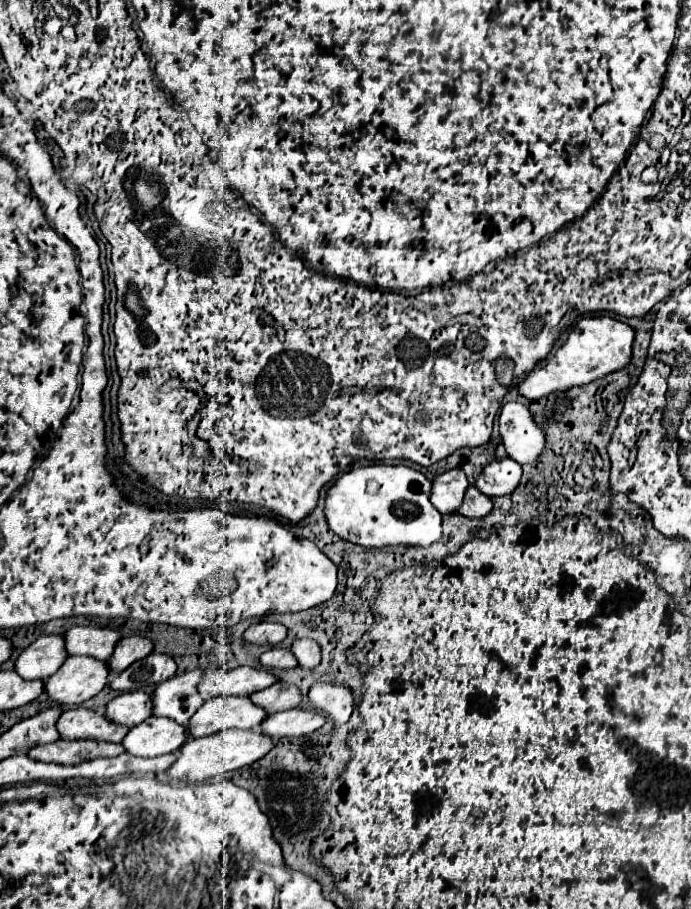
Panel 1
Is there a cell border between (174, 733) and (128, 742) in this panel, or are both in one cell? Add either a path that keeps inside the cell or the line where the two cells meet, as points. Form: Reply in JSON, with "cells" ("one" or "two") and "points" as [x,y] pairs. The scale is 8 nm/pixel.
{"cells":"one","points":[[164,727]]}

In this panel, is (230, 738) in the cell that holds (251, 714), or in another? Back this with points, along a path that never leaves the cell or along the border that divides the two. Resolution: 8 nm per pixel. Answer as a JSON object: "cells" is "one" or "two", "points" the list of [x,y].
{"cells":"two","points":[[189,737],[208,737],[209,735],[213,735],[213,733],[218,733],[219,731],[224,731],[225,729],[232,728],[242,730],[260,728]]}

